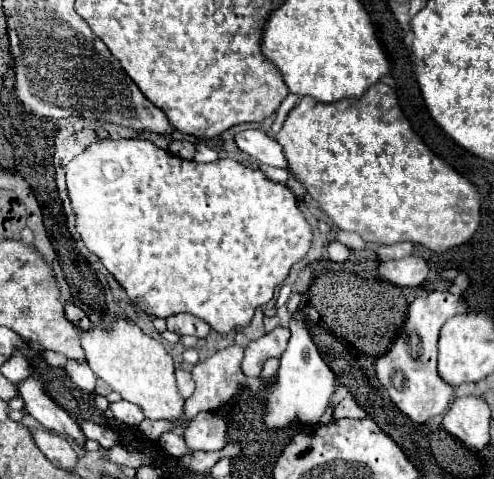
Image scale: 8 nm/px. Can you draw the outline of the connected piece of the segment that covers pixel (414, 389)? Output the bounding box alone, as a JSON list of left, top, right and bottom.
[376,291,468,423]

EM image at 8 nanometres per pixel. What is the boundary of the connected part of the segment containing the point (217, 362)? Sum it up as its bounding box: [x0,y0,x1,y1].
[184,345,244,419]

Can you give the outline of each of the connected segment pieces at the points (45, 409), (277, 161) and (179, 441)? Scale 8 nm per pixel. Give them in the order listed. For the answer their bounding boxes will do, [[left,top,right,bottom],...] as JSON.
[[18,377,86,449],[234,131,286,169],[162,431,190,457]]

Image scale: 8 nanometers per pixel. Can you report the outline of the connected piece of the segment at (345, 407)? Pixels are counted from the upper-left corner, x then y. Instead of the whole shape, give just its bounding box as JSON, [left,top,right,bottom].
[334,395,366,419]

